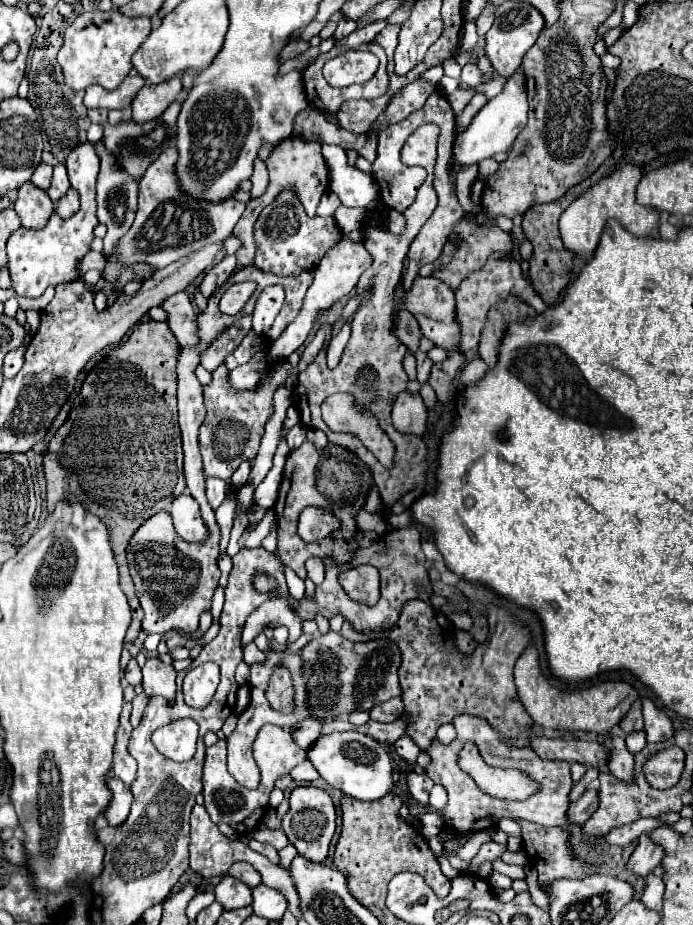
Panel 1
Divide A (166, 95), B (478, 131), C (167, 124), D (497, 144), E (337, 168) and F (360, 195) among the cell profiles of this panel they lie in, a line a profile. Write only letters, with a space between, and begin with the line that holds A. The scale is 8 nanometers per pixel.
A
B D
C
E F

